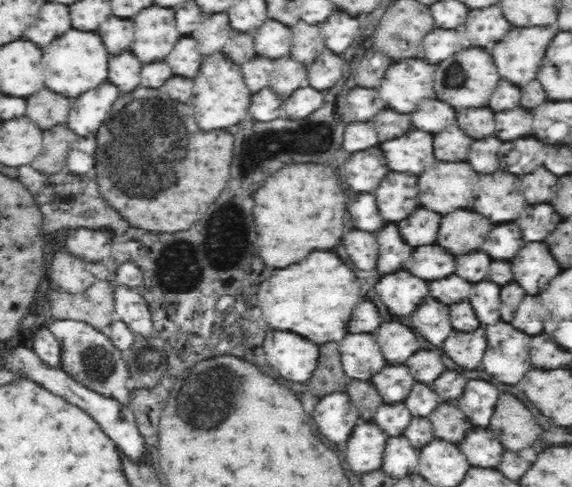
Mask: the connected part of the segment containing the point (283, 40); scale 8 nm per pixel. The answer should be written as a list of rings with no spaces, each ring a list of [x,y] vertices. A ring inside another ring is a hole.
[[[266,20],[254,32],[254,50],[258,56],[266,56],[266,58],[288,56],[292,42],[290,28],[276,20]]]

